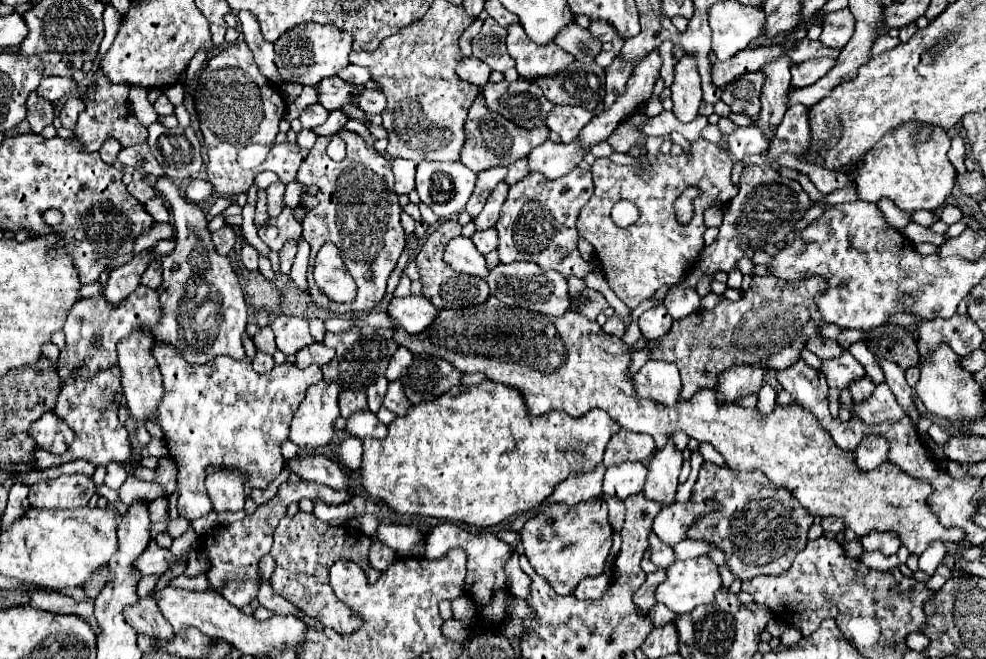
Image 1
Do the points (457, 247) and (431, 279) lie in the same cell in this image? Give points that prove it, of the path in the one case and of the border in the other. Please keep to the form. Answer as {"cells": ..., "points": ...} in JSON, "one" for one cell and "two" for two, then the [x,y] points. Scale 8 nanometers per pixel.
{"cells":"two","points":[[461,235],[457,238],[452,238],[446,244],[443,257],[444,262],[451,266],[452,270],[465,276]]}

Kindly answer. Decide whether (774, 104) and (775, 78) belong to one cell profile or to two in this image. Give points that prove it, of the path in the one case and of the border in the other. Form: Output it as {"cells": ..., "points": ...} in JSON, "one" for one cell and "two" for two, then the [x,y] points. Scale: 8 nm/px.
{"cells":"one","points":[[771,91]]}

